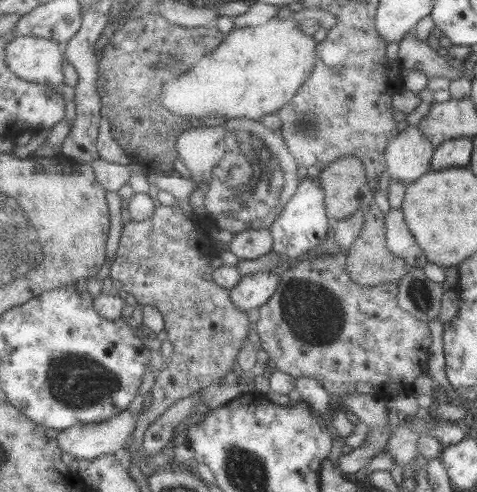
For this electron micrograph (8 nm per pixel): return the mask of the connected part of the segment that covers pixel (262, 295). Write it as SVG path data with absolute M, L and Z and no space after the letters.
M258 272L243 276L238 285L229 289L231 301L246 313L255 313L266 304L276 290L282 274L275 272Z

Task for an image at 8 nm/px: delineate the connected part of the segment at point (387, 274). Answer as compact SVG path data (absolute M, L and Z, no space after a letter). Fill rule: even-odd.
M376 204L367 208L362 232L360 232L352 247L345 251L347 274L352 280L364 286L376 286L385 282L391 282L398 286L402 277L408 274L412 267L402 258L392 254L386 247L384 212Z

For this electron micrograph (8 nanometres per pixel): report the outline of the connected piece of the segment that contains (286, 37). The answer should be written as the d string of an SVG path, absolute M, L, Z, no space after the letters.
M275 17L258 27L235 28L211 53L195 62L194 68L186 76L164 85L161 89L161 104L164 109L176 112L184 118L196 116L211 119L214 116L225 116L226 119L246 118L254 121L278 113L294 99L294 95L315 67L317 42L313 35L304 34L297 28L298 21L300 20L280 20Z

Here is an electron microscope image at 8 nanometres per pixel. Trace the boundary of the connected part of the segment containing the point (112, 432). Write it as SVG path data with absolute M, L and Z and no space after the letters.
M129 409L103 423L81 424L64 429L58 439L64 452L76 459L94 460L107 454L120 454L135 429Z

